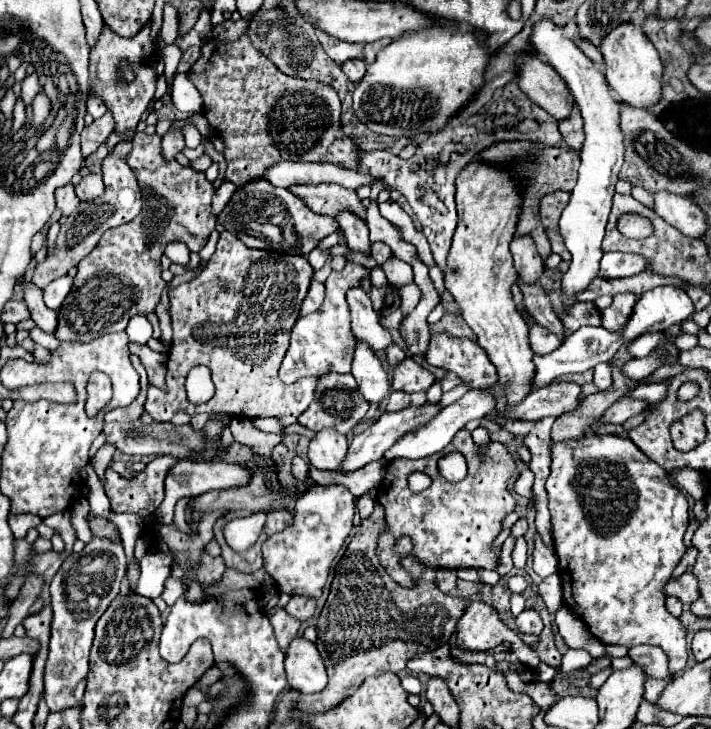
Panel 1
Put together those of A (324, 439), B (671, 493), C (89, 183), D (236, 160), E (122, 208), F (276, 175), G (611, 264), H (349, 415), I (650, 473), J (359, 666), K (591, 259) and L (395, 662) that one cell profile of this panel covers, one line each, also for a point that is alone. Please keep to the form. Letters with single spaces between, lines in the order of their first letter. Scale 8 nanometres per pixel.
A
B I
C
D
E
F
G
H
J L
K

